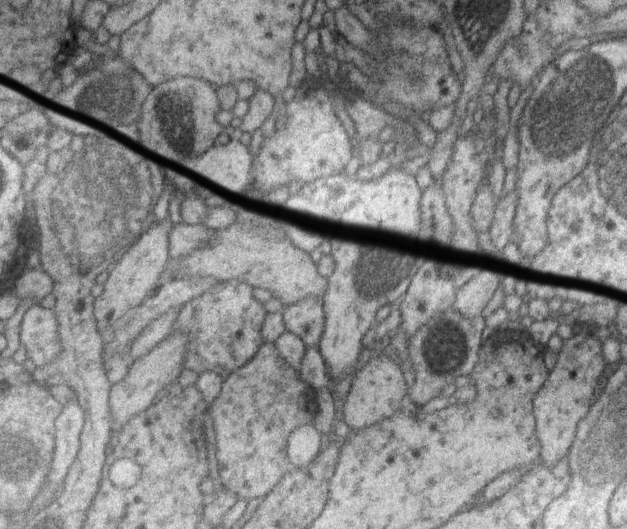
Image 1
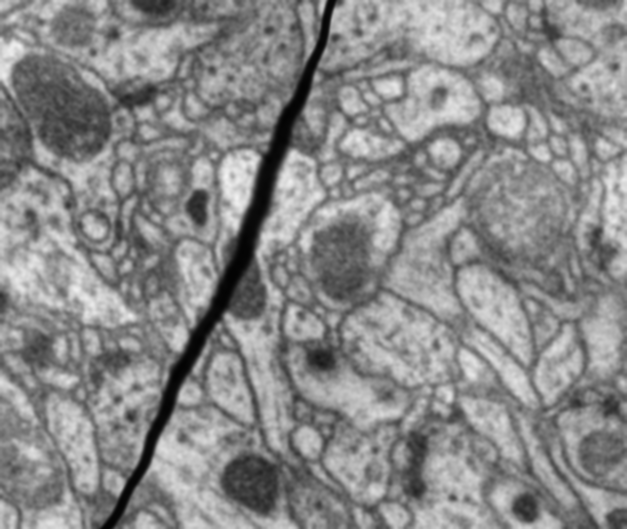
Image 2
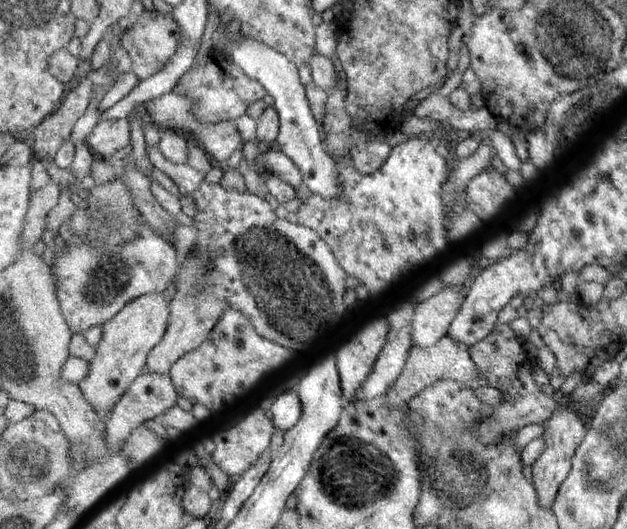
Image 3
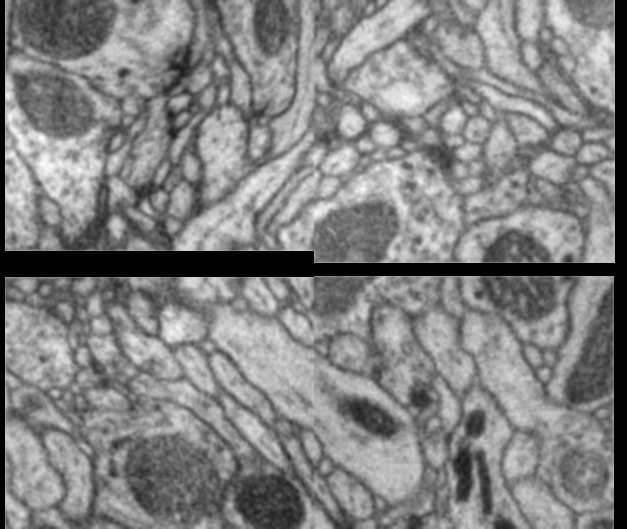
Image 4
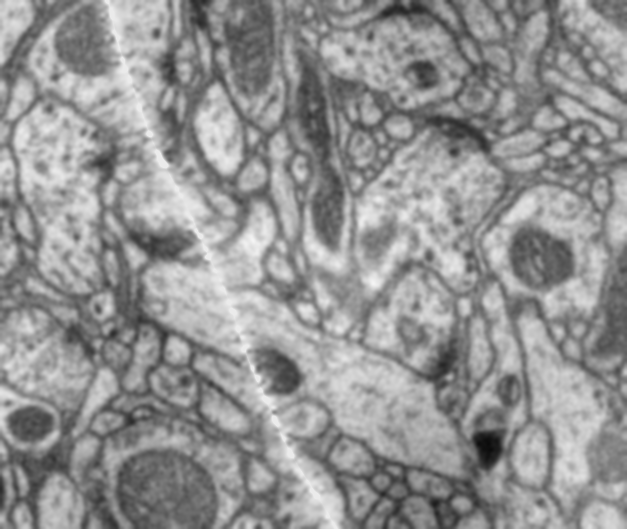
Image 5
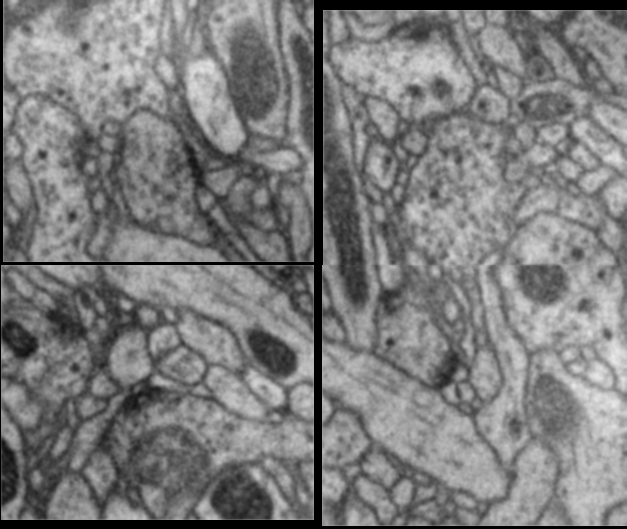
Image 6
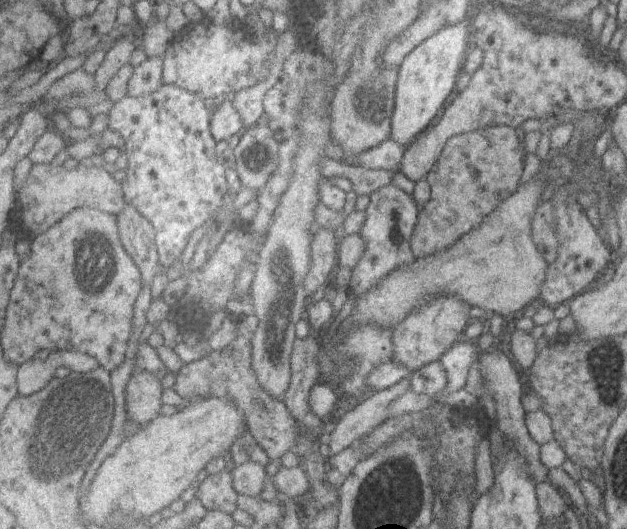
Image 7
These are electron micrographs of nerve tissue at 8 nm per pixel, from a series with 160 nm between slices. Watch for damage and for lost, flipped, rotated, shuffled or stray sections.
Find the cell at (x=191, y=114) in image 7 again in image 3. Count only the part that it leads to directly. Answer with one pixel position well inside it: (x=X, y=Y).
(x=286, y=281)

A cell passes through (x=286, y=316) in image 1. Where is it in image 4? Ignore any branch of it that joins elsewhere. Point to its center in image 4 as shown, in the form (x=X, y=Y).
(x=299, y=327)

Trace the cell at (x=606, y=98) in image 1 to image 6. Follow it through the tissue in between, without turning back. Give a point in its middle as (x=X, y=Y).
(x=54, y=141)

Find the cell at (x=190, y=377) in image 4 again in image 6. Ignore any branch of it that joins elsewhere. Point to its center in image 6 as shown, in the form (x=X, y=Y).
(x=226, y=388)

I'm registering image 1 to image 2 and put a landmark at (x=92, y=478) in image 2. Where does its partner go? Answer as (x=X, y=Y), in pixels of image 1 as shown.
(x=549, y=463)

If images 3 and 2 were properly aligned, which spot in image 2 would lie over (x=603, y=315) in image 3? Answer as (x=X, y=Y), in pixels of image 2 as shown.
(x=26, y=335)

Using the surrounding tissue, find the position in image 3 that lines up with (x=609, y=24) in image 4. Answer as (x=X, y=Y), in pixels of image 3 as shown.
(x=16, y=28)

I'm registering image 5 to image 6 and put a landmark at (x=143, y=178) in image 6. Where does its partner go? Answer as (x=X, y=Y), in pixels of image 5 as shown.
(x=141, y=194)

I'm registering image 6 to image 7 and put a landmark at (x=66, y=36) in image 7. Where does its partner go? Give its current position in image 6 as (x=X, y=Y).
(x=569, y=46)

